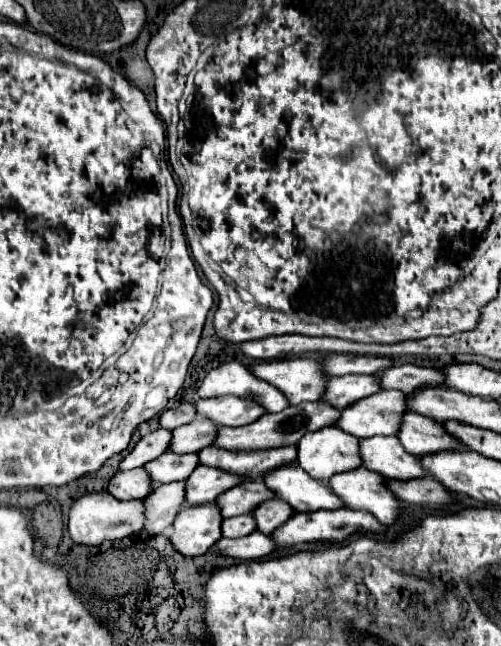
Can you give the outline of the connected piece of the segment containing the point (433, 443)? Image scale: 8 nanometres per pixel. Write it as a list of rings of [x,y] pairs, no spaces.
[[[417,413],[403,415],[403,423],[397,437],[401,439],[405,451],[411,455],[441,453],[445,449],[463,449],[463,445],[455,441],[455,437],[449,437],[449,433],[445,433],[443,423]]]

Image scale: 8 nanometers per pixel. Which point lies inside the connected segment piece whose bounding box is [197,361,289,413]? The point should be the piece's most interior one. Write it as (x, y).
(234, 378)

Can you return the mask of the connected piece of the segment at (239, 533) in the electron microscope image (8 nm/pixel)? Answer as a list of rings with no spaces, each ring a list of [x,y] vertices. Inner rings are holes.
[[[239,515],[223,521],[223,537],[245,537],[257,529],[257,521],[251,515]]]

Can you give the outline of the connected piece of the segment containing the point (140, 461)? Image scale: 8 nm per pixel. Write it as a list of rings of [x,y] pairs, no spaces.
[[[157,429],[153,433],[147,433],[135,445],[135,449],[121,461],[121,465],[119,465],[121,471],[143,467],[145,463],[157,459],[161,453],[165,453],[169,449],[169,437],[171,437],[169,429]]]

